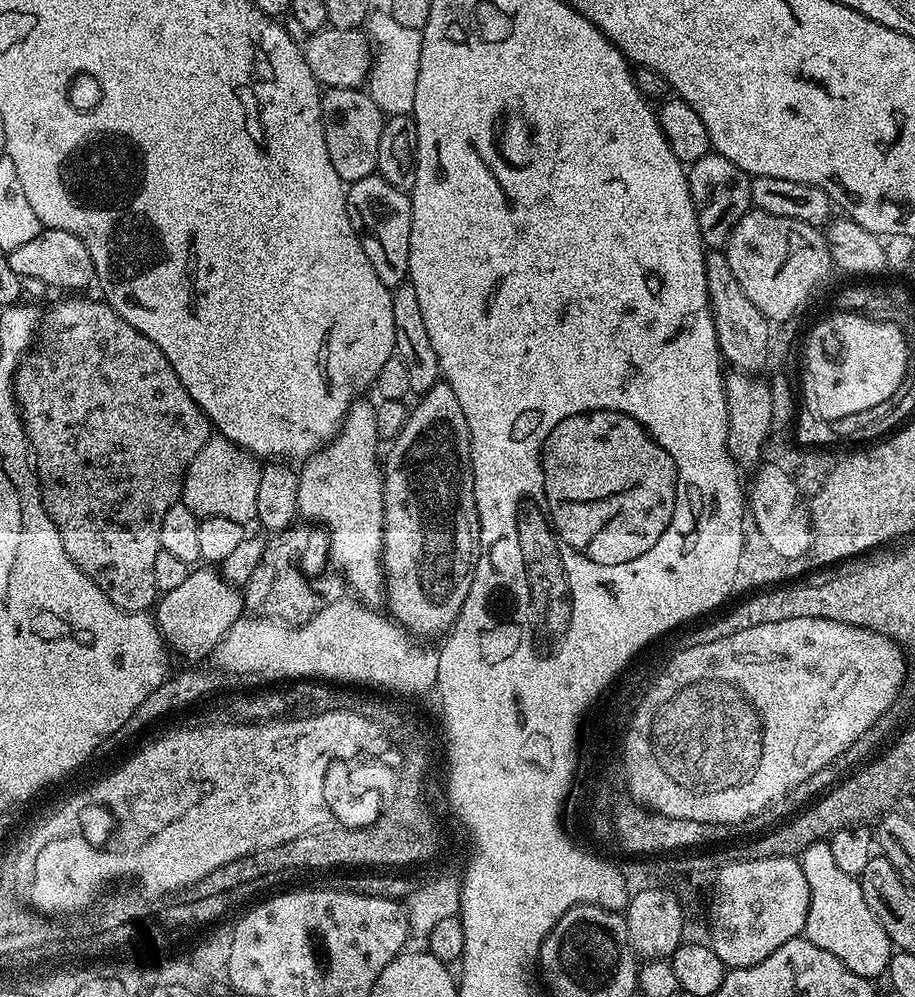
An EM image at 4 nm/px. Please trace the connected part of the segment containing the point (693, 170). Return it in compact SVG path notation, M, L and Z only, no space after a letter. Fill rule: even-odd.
M716 151L698 158L687 169L690 198L694 202L694 210L698 214L698 230L702 234L705 245L712 250L723 249L727 244L734 226L752 208L750 186L752 177L744 172L730 158L719 156Z

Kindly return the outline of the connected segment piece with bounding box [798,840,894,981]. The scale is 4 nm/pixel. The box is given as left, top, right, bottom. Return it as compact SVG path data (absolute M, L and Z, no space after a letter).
M828 840L806 846L798 859L810 886L810 910L806 914L803 939L814 942L814 946L818 946L818 950L826 950L826 954L834 954L846 970L854 970L854 974L863 980L875 981L876 976L883 977L892 960L894 945L886 930L882 930L878 918L874 918L870 906L866 906L859 879L844 873L836 865Z

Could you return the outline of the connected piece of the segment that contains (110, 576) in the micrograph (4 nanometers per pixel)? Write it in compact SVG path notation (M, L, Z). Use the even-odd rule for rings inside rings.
M80 294L69 295L69 300L58 301L49 312L43 313L38 325L38 343L16 365L12 391L16 393L16 406L20 410L20 419L24 421L28 447L40 478L40 497L44 500L46 514L50 514L62 538L62 546L66 546L66 554L70 554L74 566L90 577L103 590L106 598L114 602L114 606L127 612L148 612L158 600L154 586L154 558L161 549L162 518L170 506L181 503L184 476L188 473L190 462L194 462L198 450L202 450L202 446L212 439L214 429L208 415L198 407L194 398L190 398L178 374L174 374L174 366L170 366L166 354L162 354L162 350L158 350L158 346L154 346L146 334L134 330L134 326L130 326L130 322L126 322L126 318L119 316L103 299L83 300L82 297Z

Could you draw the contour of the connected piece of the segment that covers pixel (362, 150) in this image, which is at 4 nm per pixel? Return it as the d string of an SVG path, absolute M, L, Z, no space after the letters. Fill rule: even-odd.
M330 88L321 95L322 122L326 150L330 150L330 162L341 182L361 180L376 172L378 142L386 119L385 113L360 88Z

